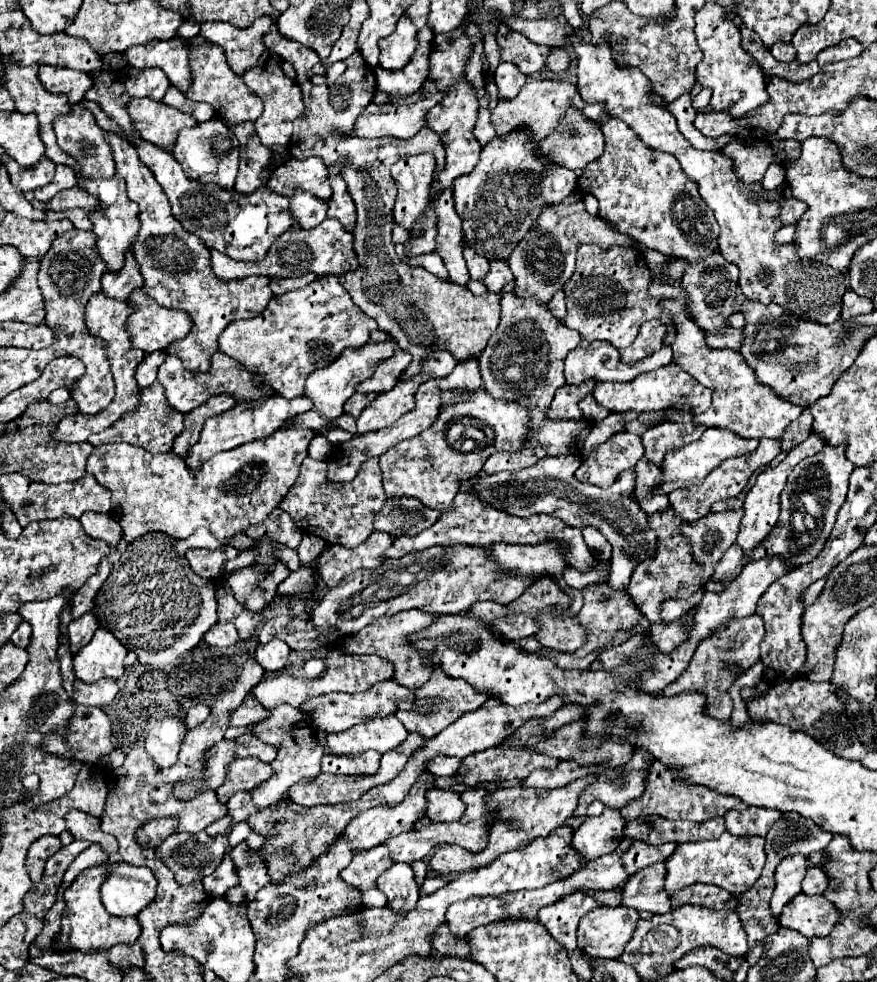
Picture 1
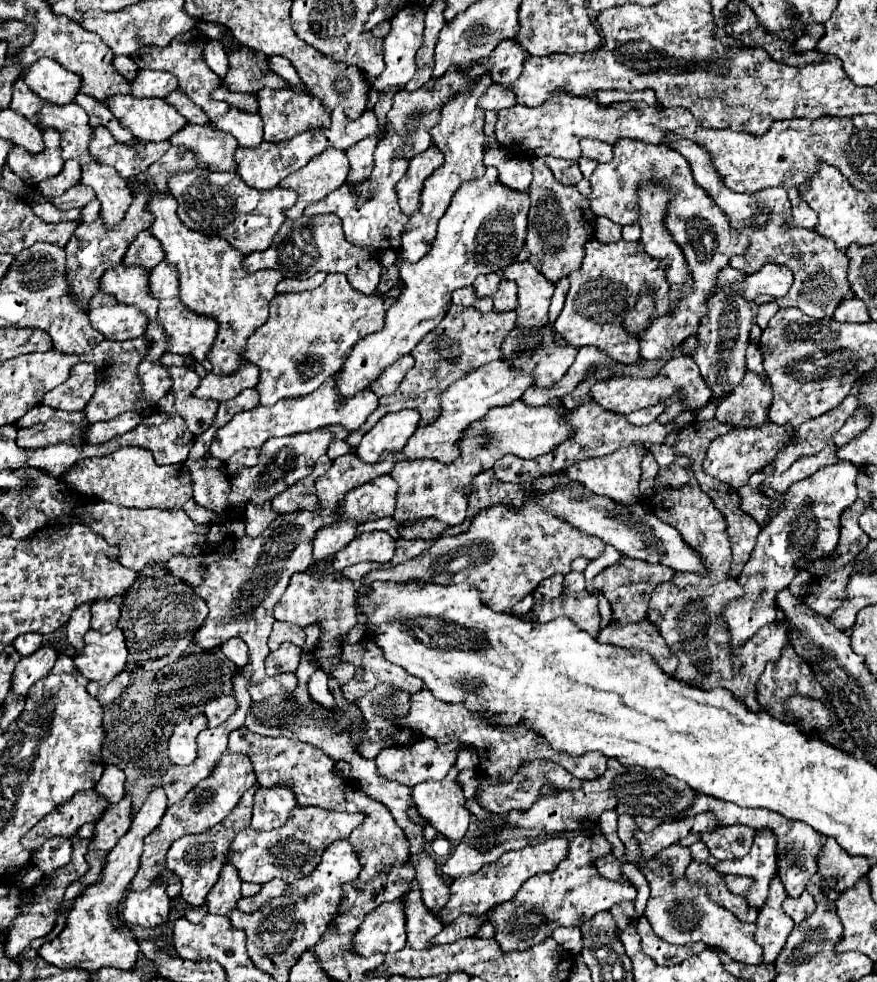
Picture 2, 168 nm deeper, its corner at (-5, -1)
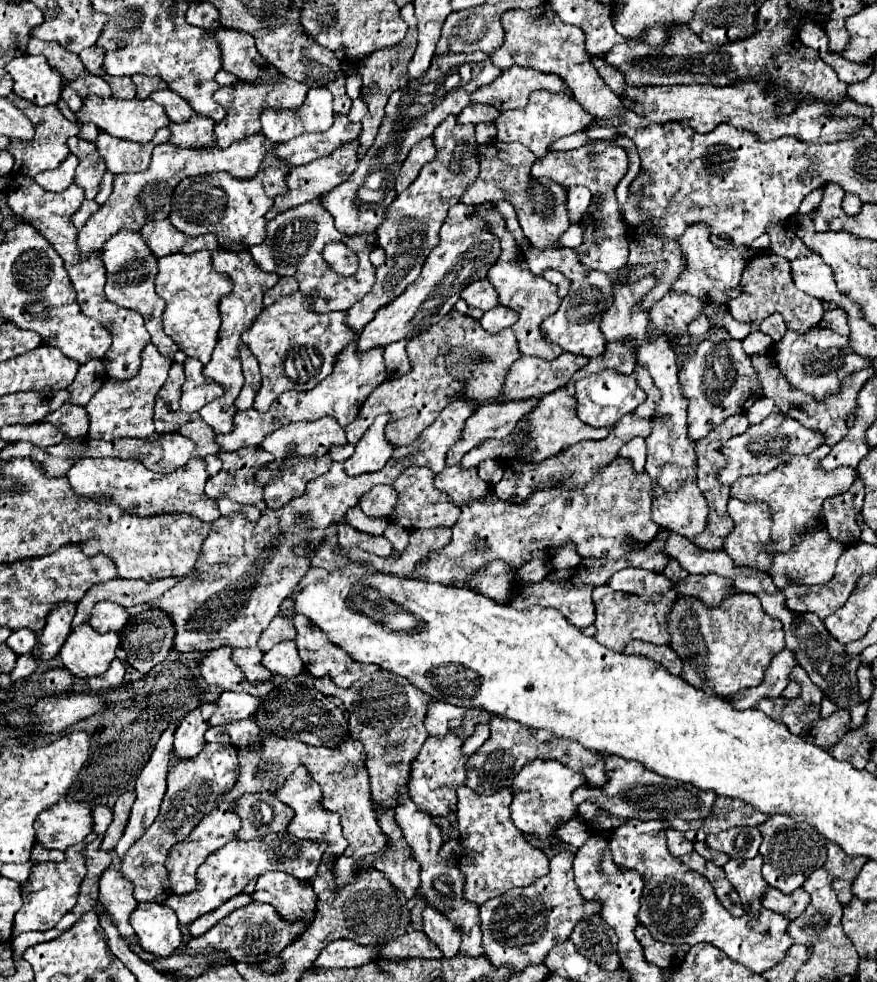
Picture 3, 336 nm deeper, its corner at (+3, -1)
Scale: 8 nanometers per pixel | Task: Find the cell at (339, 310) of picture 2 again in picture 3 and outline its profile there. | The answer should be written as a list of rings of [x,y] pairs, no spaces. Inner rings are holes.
[[[302,292],[282,296],[274,304],[270,304],[266,310],[262,310],[254,326],[242,334],[242,342],[258,358],[260,372],[262,372],[262,386],[254,402],[256,410],[268,410],[268,406],[286,390],[312,390],[318,382],[322,382],[332,372],[334,362],[338,360],[338,354],[356,338],[356,332],[346,324],[346,312],[320,314],[320,312],[314,312],[310,306],[312,306],[312,300]]]

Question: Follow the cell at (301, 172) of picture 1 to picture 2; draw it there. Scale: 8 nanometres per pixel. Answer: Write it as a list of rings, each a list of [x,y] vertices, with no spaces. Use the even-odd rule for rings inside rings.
[[[328,148],[318,158],[312,158],[300,172],[290,174],[280,182],[284,188],[292,188],[298,192],[298,201],[290,210],[286,210],[287,218],[300,218],[310,202],[326,198],[330,192],[338,190],[348,178],[348,158],[344,150]]]

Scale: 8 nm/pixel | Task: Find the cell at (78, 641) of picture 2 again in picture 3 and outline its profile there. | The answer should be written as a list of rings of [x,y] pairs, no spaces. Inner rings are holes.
[[[168,576],[168,578],[160,578],[160,580],[152,580],[152,582],[118,578],[112,582],[104,582],[100,586],[92,586],[88,590],[88,594],[78,602],[72,626],[80,626],[80,624],[88,622],[92,606],[100,600],[112,600],[124,608],[132,608],[138,604],[154,602],[156,598],[160,598],[166,590],[170,590],[176,584],[178,584],[178,578]]]

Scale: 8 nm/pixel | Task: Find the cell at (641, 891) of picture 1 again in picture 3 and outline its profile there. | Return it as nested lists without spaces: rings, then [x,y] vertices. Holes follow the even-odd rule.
[[[666,830],[666,838],[668,838],[668,842],[666,842],[668,850],[670,850],[670,854],[674,858],[682,858],[684,854],[692,852],[692,842],[688,842],[682,836],[682,832],[678,832],[678,830]]]

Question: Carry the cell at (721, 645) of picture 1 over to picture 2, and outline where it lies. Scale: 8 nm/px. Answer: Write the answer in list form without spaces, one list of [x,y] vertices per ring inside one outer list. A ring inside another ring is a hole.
[[[838,462],[834,466],[824,466],[810,478],[792,484],[784,494],[772,494],[764,482],[758,484],[762,494],[768,494],[780,502],[780,514],[772,518],[770,526],[760,530],[750,560],[738,578],[738,584],[744,586],[746,596],[732,600],[724,610],[724,622],[732,636],[734,648],[744,644],[756,630],[776,620],[774,598],[780,590],[788,588],[796,576],[796,560],[816,560],[834,552],[838,544],[840,516],[856,500],[856,474],[858,468],[852,462]]]

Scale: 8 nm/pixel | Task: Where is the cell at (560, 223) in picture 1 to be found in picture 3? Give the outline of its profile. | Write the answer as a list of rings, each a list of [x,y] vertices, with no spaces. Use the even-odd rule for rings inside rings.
[[[490,142],[486,154],[480,158],[480,174],[472,186],[462,196],[464,204],[482,204],[482,202],[498,202],[502,198],[508,198],[518,214],[518,222],[524,230],[524,236],[530,240],[530,244],[538,250],[558,248],[560,236],[568,230],[568,208],[566,198],[568,192],[564,186],[548,180],[548,178],[534,178],[532,176],[532,162],[534,154],[520,146],[520,142]]]

